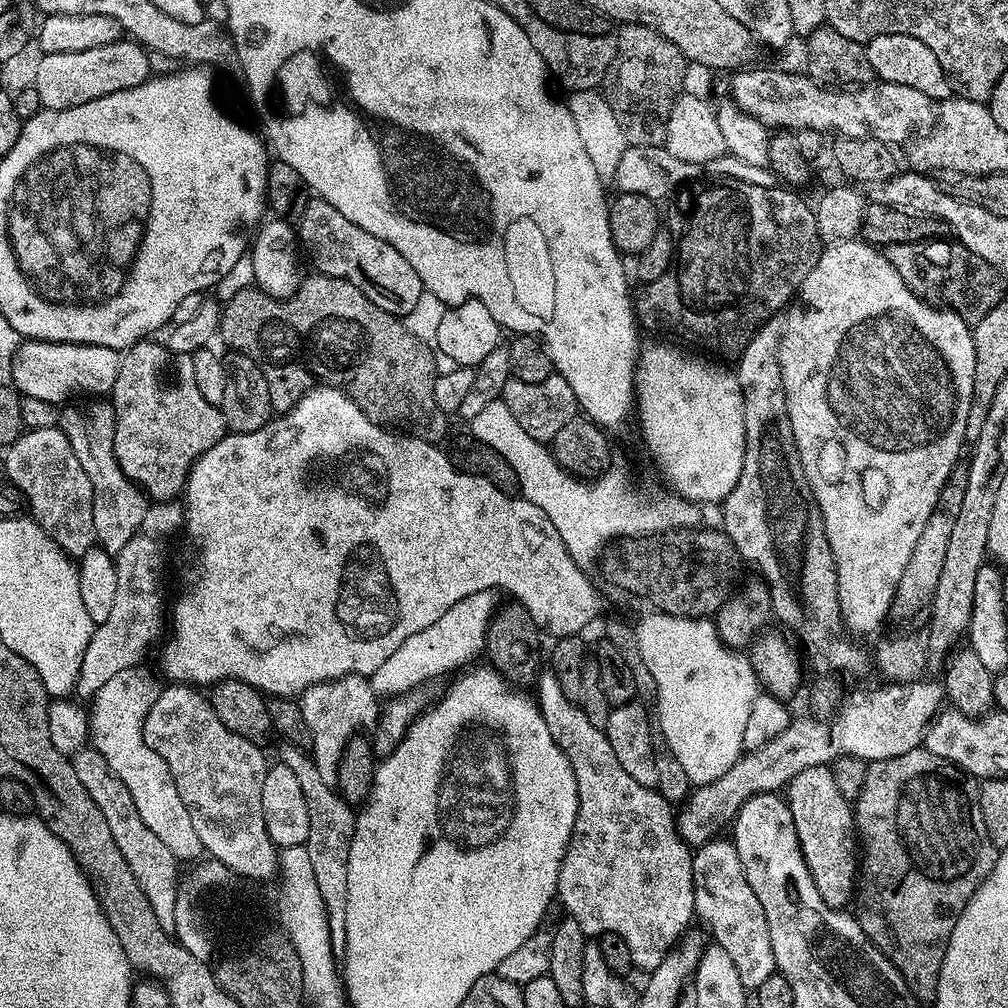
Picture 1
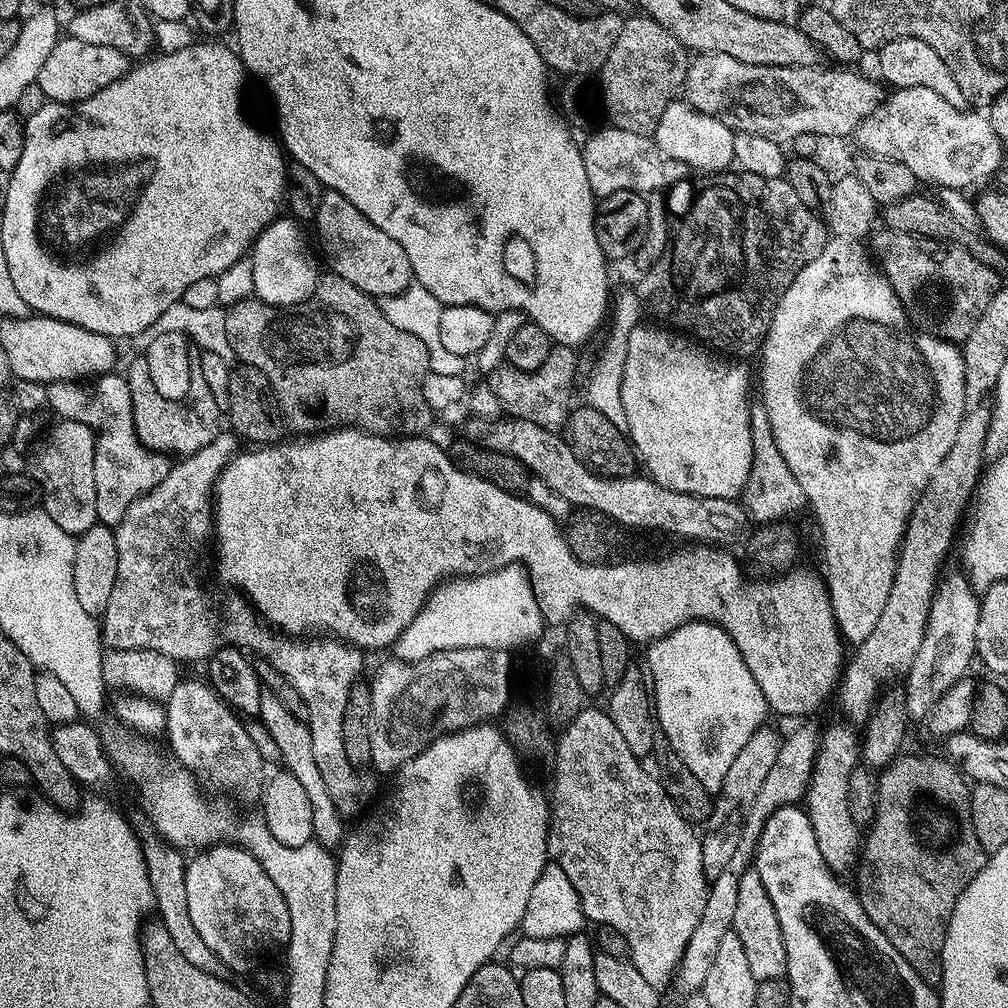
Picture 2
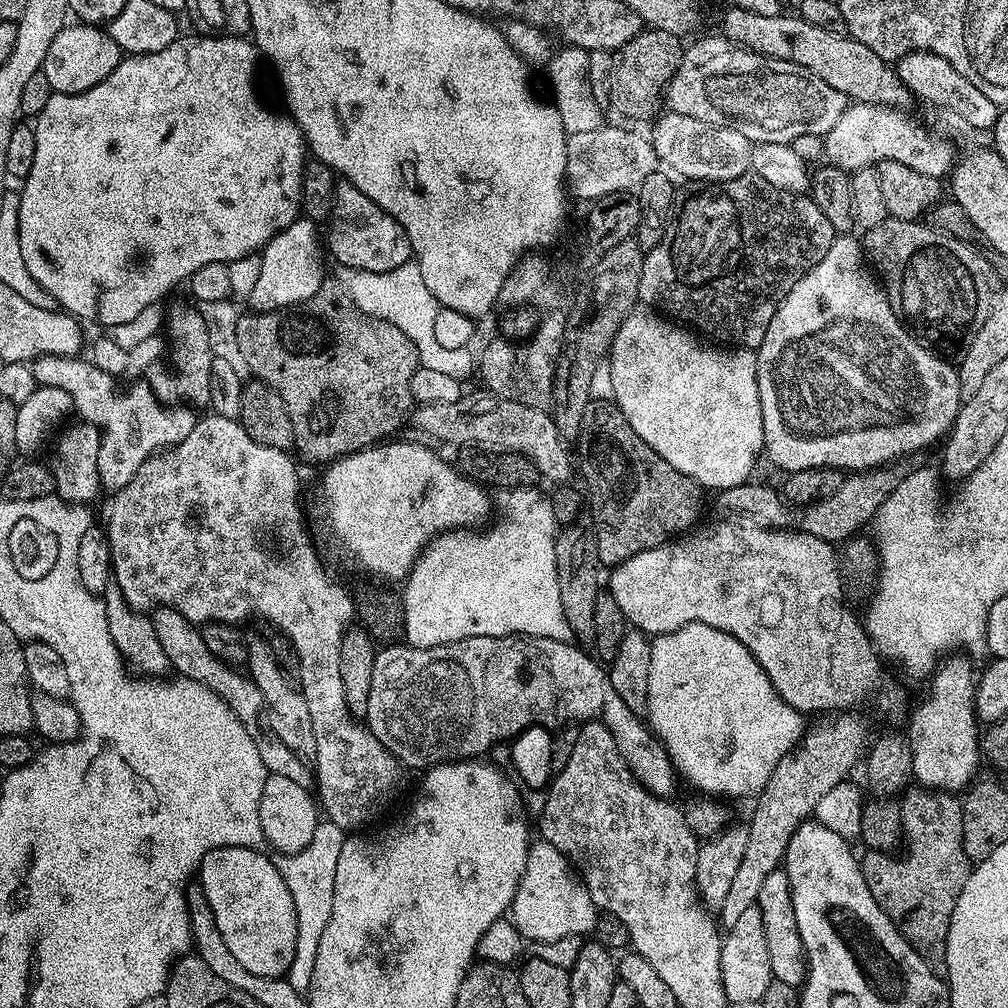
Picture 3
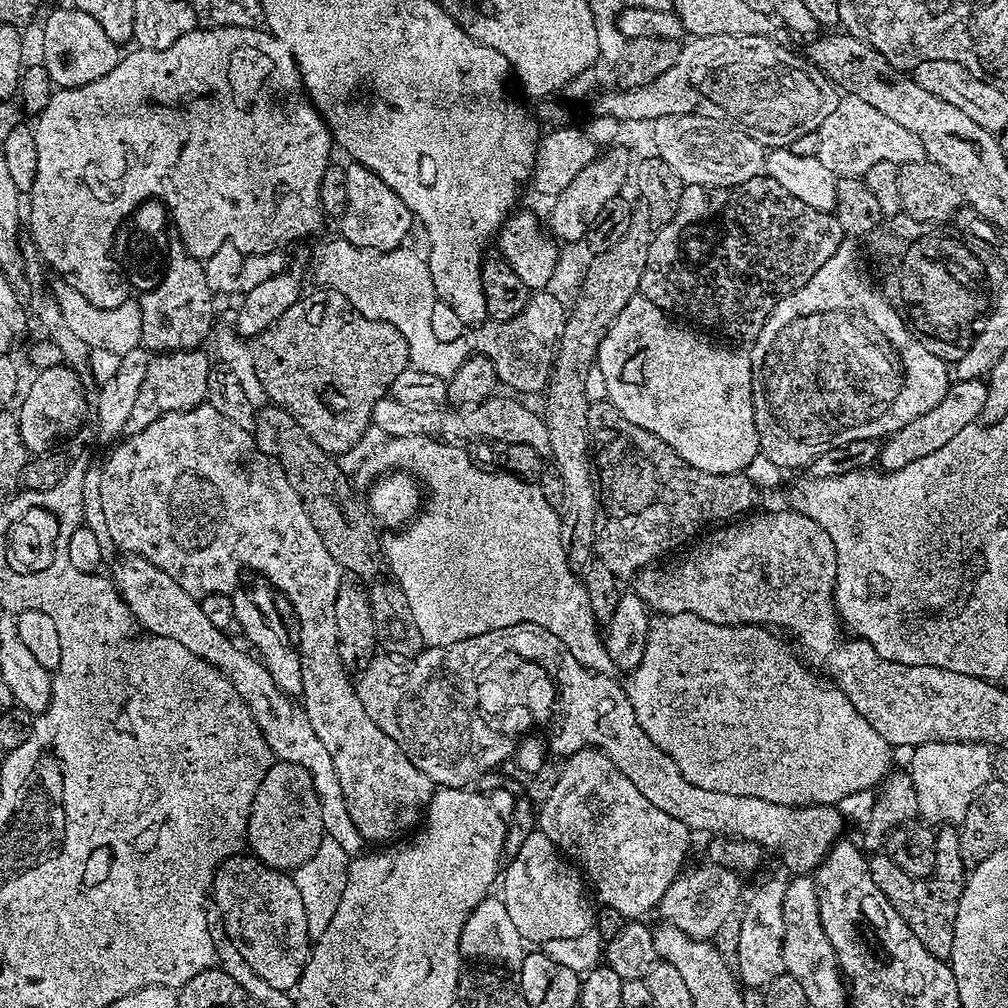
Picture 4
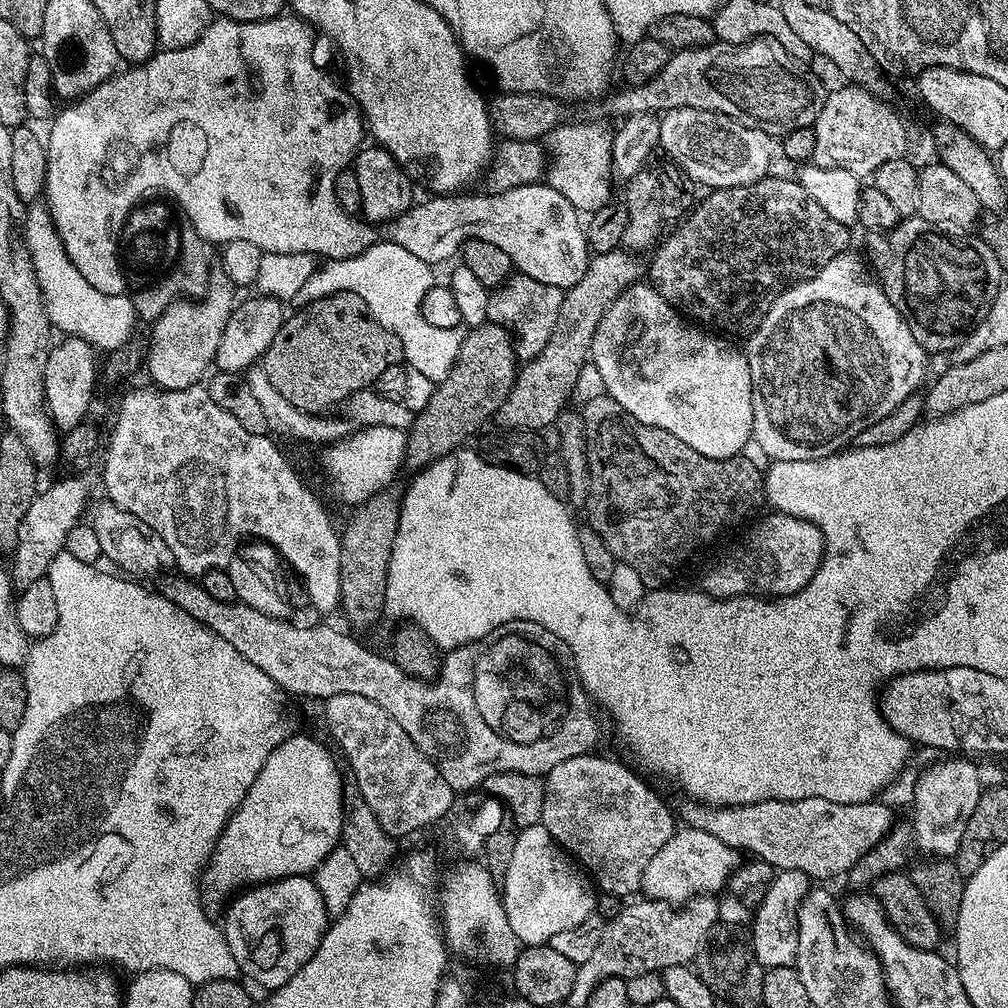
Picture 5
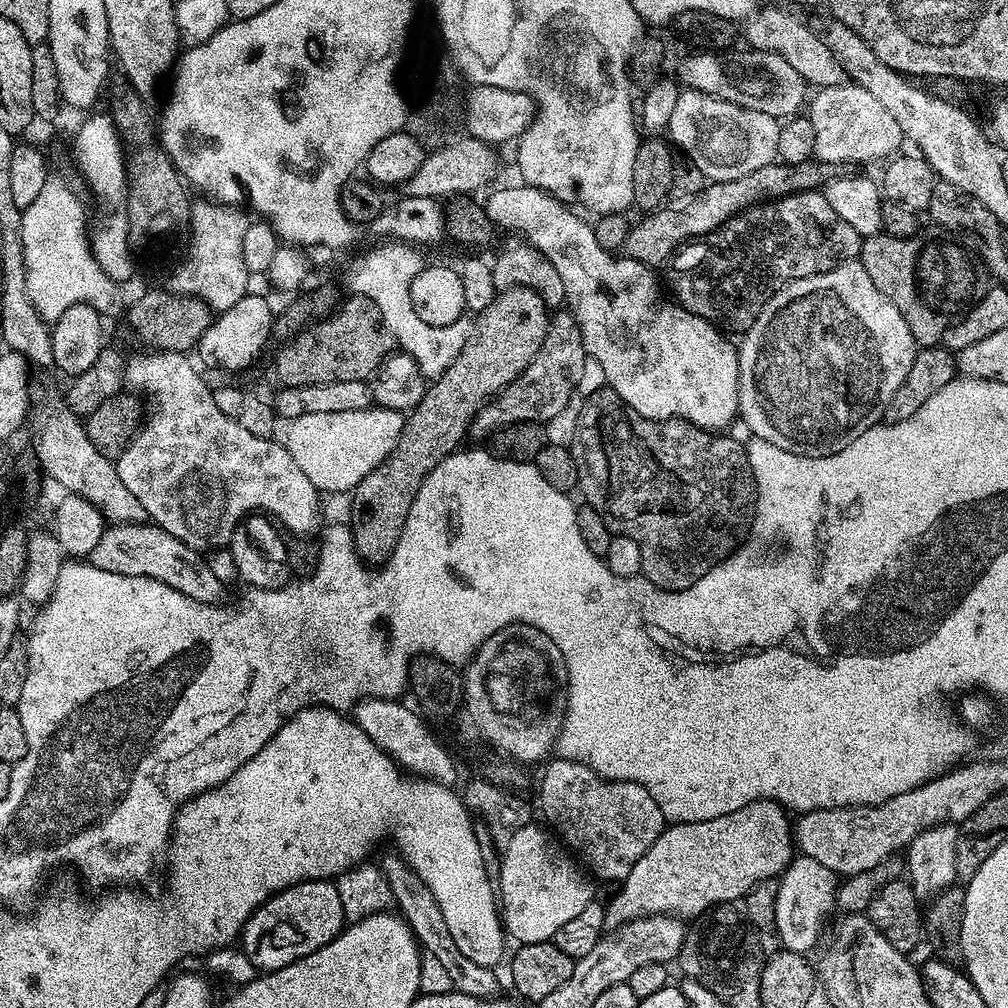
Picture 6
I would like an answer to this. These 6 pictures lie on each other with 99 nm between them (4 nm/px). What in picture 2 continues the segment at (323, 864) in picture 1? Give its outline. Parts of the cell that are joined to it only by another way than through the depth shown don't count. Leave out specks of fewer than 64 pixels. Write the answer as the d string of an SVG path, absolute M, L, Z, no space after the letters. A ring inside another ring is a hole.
M267 690L262 694L262 706L258 723L266 726L270 738L274 738L275 745L278 746L280 755L279 763L283 771L294 774L294 779L302 785L306 798L310 802L310 818L314 821L312 835L315 843L321 844L323 848L332 850L343 841L346 835L345 817L338 814L334 806L334 798L330 798L330 790L326 790L326 781L323 780L321 772L318 770L318 762L314 762L314 741L310 739L310 730L307 723L301 717L290 714L282 702L273 692Z

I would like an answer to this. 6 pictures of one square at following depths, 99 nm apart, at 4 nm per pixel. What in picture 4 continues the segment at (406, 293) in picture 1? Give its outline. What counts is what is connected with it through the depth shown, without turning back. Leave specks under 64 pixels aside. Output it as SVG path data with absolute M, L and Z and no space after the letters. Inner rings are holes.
M352 162L345 170L346 174L346 210L338 218L339 235L355 248L365 248L371 252L393 252L401 247L414 225L414 217L406 202L366 166Z

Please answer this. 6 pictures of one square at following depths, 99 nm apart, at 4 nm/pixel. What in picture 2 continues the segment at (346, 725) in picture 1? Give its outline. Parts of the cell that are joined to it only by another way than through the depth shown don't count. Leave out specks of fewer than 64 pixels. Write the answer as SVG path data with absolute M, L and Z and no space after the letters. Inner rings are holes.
M239 599L228 604L227 643L241 650L253 648L260 652L256 654L270 661L287 678L290 686L302 694L310 739L314 741L314 762L318 762L318 770L326 781L326 790L330 790L330 798L334 798L334 806L340 816L359 817L369 807L372 788L364 777L365 773L346 758L346 750L342 748L342 714L346 714L346 698L350 690L361 679L365 653L335 638L316 638L313 644L295 644L292 641L295 639L277 634L271 627L259 628L256 625L257 613L250 607L249 601Z

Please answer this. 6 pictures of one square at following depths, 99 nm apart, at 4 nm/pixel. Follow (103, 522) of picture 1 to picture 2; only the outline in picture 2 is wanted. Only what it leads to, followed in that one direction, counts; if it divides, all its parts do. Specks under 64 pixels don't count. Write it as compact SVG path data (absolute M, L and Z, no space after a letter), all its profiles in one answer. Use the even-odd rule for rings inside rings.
M111 372L87 382L52 382L46 386L49 409L55 411L59 419L86 424L96 434L94 454L94 486L96 486L96 508L108 508L108 512L116 512L116 508L129 509L142 494L158 486L169 474L171 459L161 452L153 452L145 447L137 438L133 422L133 402L129 386L123 375Z

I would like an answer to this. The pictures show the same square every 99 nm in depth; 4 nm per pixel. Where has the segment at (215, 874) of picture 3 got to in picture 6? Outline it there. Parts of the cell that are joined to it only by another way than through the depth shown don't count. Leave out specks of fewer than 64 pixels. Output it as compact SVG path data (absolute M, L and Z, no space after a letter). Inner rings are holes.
M301 880L282 890L277 896L271 896L261 908L254 910L254 914L244 924L242 951L261 973L276 972L282 966L290 966L295 960L301 960L306 954L314 954L314 950L326 946L345 927L342 898L338 898L335 883L332 880Z

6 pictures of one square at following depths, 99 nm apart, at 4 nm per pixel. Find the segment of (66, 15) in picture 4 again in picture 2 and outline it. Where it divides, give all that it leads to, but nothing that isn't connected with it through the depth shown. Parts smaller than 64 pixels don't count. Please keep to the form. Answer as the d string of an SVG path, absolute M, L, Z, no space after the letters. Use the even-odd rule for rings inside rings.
M65 35L50 50L36 83L42 86L45 101L54 104L81 104L86 98L98 94L98 90L106 90L110 82L118 82L127 74L130 57L122 54L122 50L114 50L114 46L94 46L91 42L78 42L78 38Z

